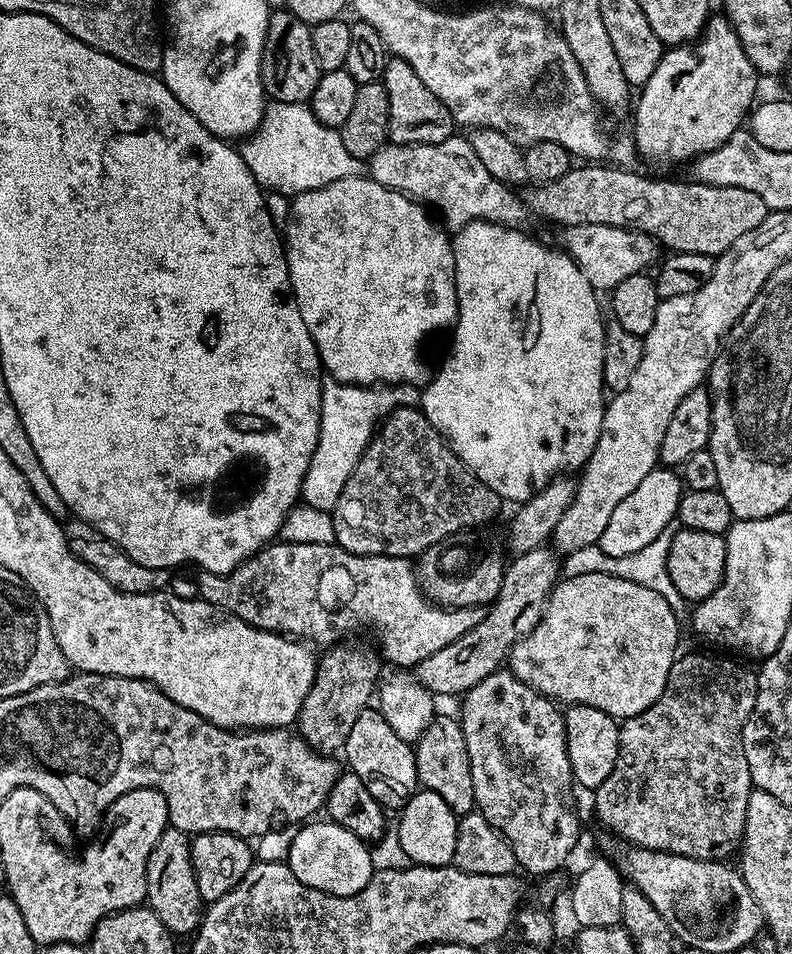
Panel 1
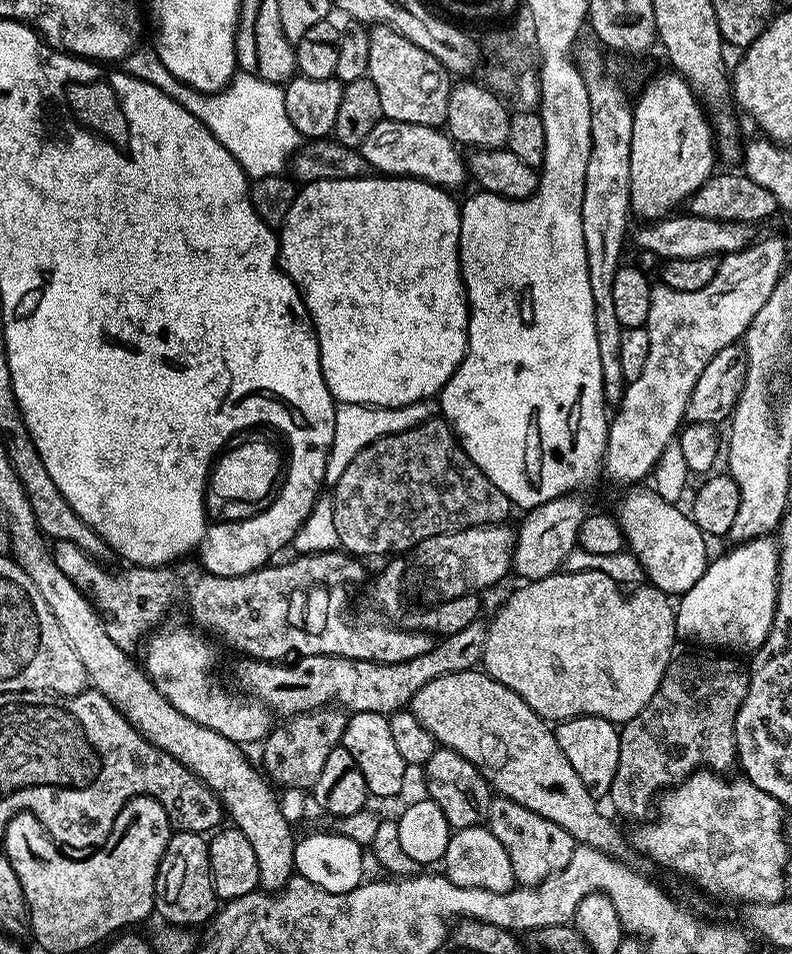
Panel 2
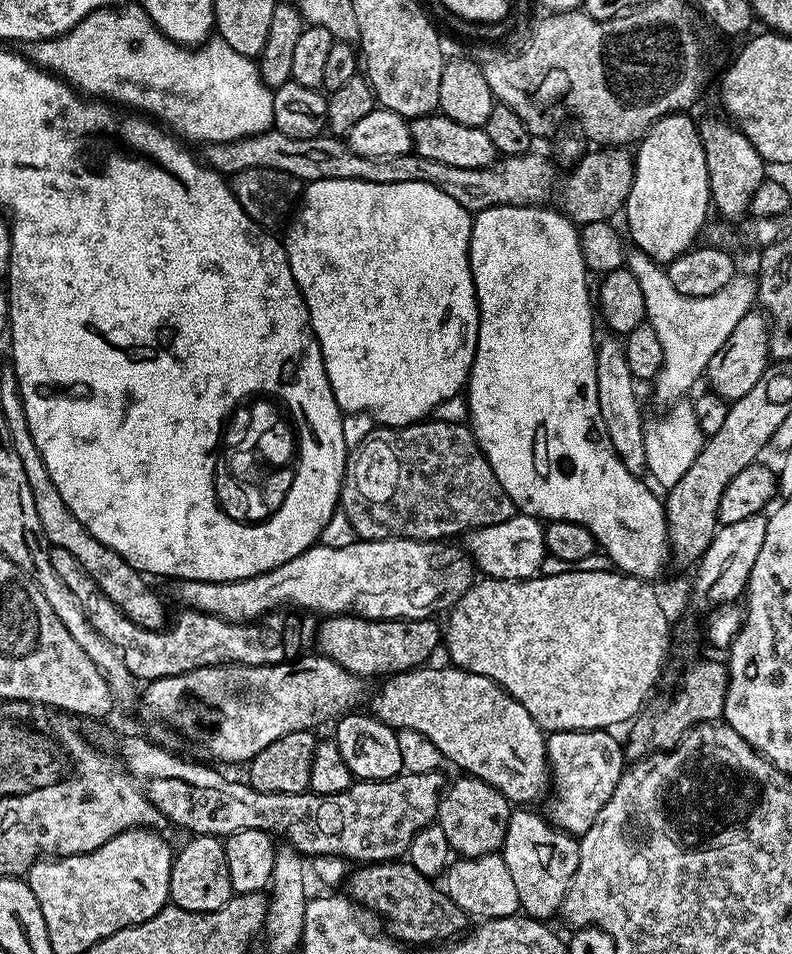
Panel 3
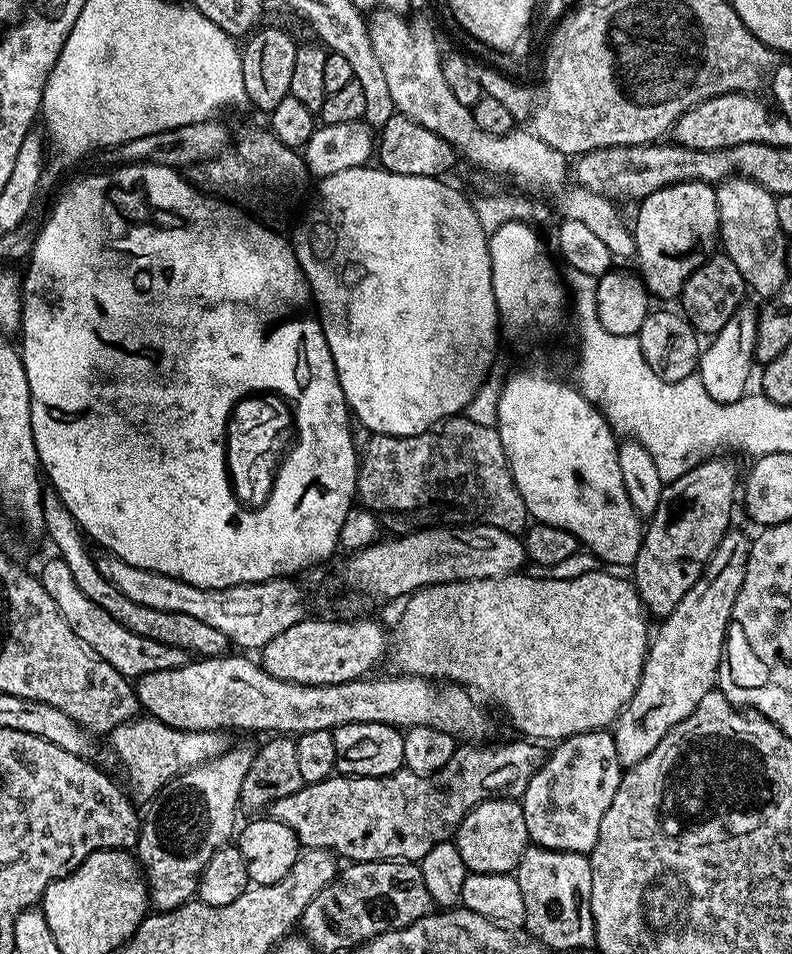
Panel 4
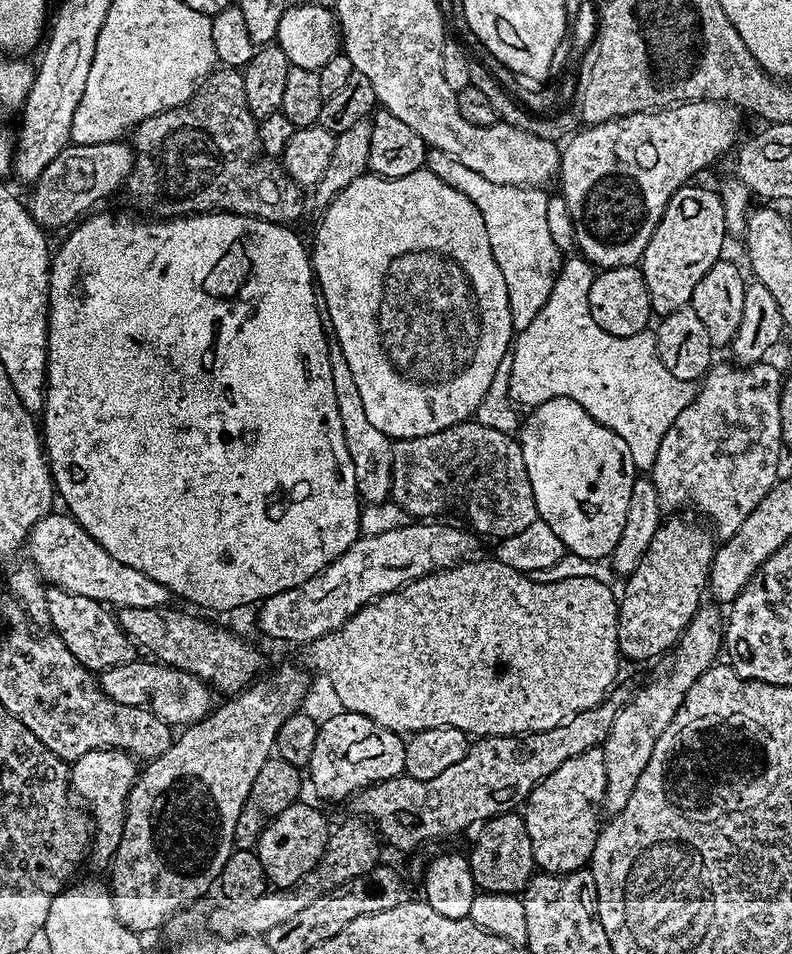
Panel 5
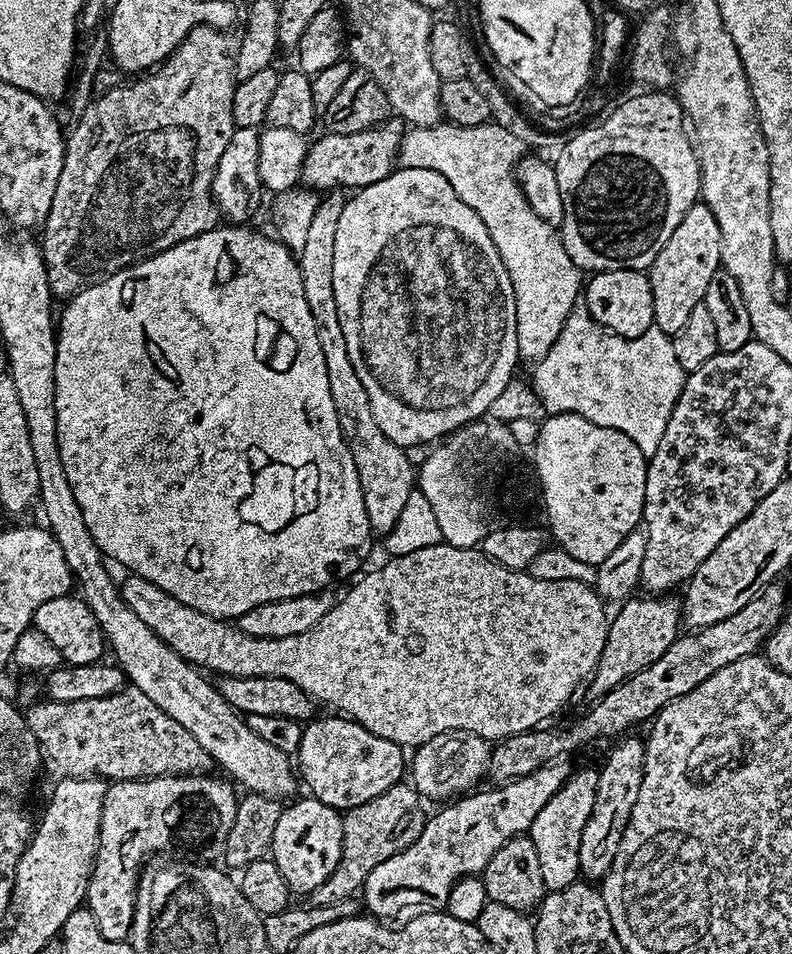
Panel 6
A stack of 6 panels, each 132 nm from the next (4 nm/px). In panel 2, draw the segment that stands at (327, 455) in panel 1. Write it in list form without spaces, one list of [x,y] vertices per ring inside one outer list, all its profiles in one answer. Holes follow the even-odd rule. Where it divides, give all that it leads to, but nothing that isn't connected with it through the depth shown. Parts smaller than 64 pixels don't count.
[[[435,399],[410,402],[401,408],[371,408],[369,404],[337,403],[334,418],[334,442],[326,458],[325,485],[336,485],[338,478],[342,478],[343,472],[346,471],[346,466],[350,466],[350,462],[354,462],[354,458],[362,454],[362,450],[366,450],[366,446],[370,446],[378,438],[425,424],[427,420],[433,419],[437,412],[438,404]]]

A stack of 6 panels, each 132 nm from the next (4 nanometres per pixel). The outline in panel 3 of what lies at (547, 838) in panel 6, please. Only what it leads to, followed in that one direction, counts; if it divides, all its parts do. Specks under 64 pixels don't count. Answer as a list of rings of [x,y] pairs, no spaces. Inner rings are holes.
[[[566,730],[565,732],[550,732],[547,733],[544,745],[548,751],[548,771],[550,773],[550,797],[552,796],[552,801],[548,804],[548,812],[546,811],[546,816],[549,821],[559,831],[566,832],[570,836],[575,836],[577,838],[582,837],[586,834],[586,830],[590,830],[590,826],[594,826],[594,818],[598,818],[598,813],[602,811],[602,806],[606,806],[606,802],[610,802],[610,794],[614,794],[614,786],[618,786],[620,781],[620,776],[624,773],[626,767],[626,757],[621,744],[618,739],[615,740],[612,737],[613,733],[608,730],[593,730],[591,732],[579,732],[578,730]]]

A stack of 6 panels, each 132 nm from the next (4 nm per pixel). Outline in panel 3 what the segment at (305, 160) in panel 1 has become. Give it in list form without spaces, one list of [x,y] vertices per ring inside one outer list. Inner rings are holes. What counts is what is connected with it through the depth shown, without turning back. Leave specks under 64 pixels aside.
[[[139,6],[99,8],[97,12],[82,18],[82,22],[78,22],[78,26],[74,26],[65,36],[33,40],[27,48],[28,59],[37,68],[59,76],[85,97],[103,98],[117,105],[125,104],[128,107],[125,109],[139,110],[145,117],[167,126],[185,141],[200,140],[201,145],[225,144],[247,136],[257,136],[272,128],[273,89],[262,82],[257,61],[253,57],[238,54],[234,46],[219,38],[209,38],[196,47],[176,44],[156,29],[154,22]]]

